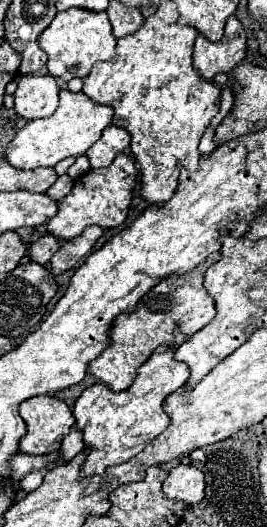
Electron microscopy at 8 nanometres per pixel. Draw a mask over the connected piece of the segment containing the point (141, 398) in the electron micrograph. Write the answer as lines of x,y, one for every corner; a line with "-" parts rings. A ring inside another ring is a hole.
156,349
152,359
144,363
136,383
126,391
112,391
104,383
90,385
76,401
76,427
84,433
84,443
92,447
86,463
82,467
82,477
104,471
108,465
124,463
138,455
150,441
154,441
160,431
170,425
170,417
164,411
164,399
182,387
190,379
190,367
174,359
176,349

